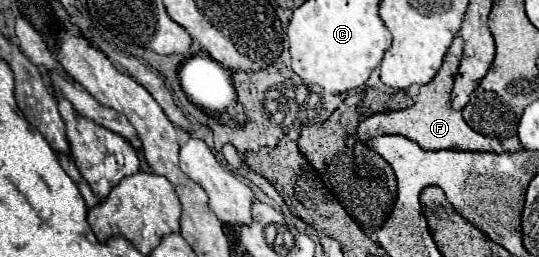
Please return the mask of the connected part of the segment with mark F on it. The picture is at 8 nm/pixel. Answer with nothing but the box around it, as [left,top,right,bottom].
[357,35,521,153]

